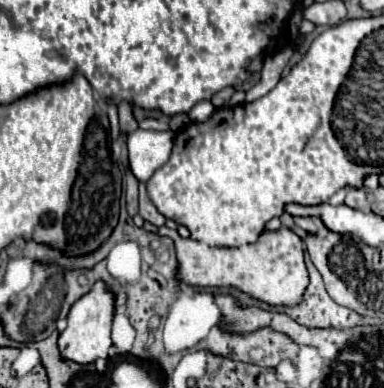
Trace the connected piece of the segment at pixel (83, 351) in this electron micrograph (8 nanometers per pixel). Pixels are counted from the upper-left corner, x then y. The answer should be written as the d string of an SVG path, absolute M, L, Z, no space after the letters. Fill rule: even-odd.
M97 282L89 294L77 300L67 316L67 328L59 336L59 354L63 360L71 360L75 364L91 364L97 358L107 358L111 348L111 324L115 312L115 298L109 294L103 282Z

